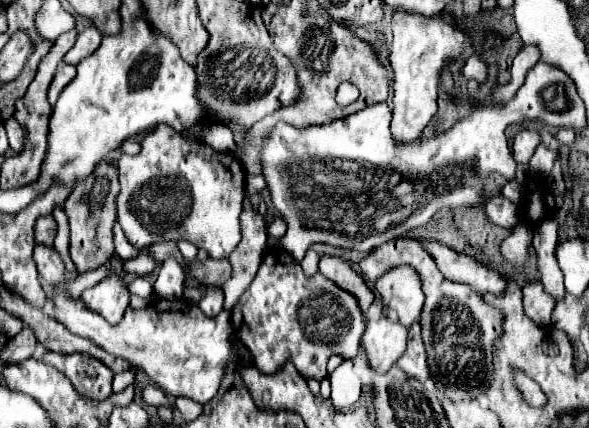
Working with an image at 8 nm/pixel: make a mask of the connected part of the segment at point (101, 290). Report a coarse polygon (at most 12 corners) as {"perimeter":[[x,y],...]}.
{"perimeter":[[108,274],[82,300],[118,324],[130,294],[122,276]]}

